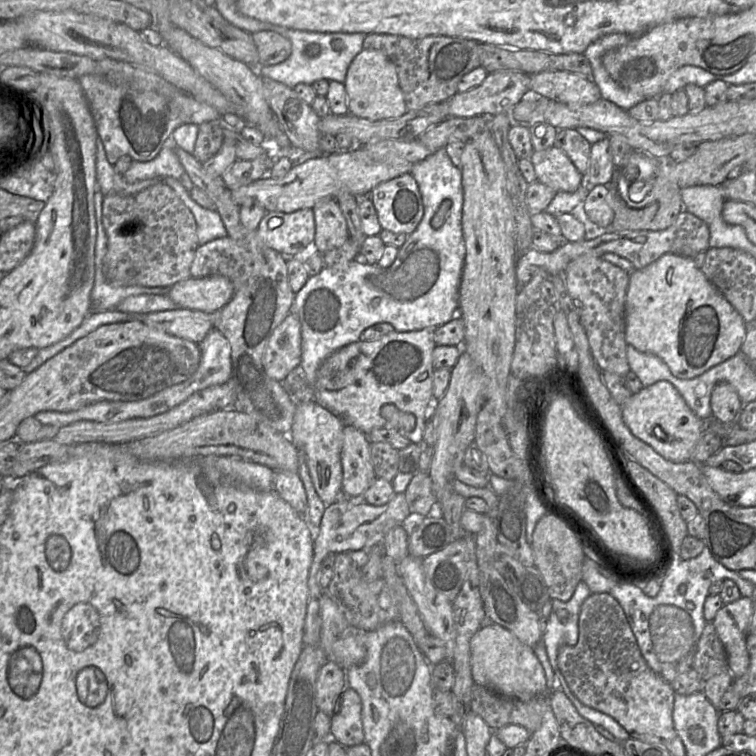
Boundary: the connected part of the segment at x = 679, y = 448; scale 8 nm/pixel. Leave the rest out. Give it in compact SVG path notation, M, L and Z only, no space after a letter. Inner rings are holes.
M668 381L643 387L621 405L622 417L634 436L649 444L672 462L690 460L703 434L703 421L688 407L679 391Z

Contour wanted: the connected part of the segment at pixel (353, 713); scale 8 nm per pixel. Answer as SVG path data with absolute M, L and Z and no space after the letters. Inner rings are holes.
M351 687L343 690L337 711L330 717L330 738L345 748L364 743L362 702Z

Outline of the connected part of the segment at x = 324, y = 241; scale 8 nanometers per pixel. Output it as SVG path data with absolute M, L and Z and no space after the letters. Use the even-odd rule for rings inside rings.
M332 198L323 199L312 210L315 218L313 250L323 255L341 247L349 239L349 232L337 201Z

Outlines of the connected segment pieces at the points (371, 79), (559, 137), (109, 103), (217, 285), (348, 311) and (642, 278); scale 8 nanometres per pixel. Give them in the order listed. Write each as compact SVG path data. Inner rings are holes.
M362 49L350 63L345 81L348 113L371 121L396 119L406 113L395 65L383 52Z
M558 129L554 146L565 152L582 175L586 174L589 167L591 144L576 129Z
M94 74L83 75L78 81L111 165L116 164L124 155L131 157L133 161L150 161L158 155L166 139L180 125L190 123L199 126L221 118L217 109L197 101L187 93L166 99L154 91L137 91L129 86L114 86Z
M224 276L189 277L169 288L168 296L179 308L216 313L235 293L232 282Z
M443 148L433 152L426 159L414 163L410 174L414 177L418 185L419 192L422 198L423 207L424 207L424 213L416 229L407 236L404 244L398 249L398 253L393 264L389 267L383 268L380 267L377 263L367 264L367 263L362 263L362 261L354 260L349 263L346 269L340 271L332 270L328 267L323 267L323 269L320 271L319 274L309 277L306 284L294 296L292 312L296 314L296 316L300 321L301 338L302 338L301 362L299 367L302 369L303 375L306 380L305 392L301 396L300 402L315 401L314 383L316 381L317 370L320 367L320 365L323 363L323 361L336 350L346 345L349 345L351 343L359 341L362 332L368 327L375 325L377 323L390 323L394 327L394 330L397 332L410 332L410 331L422 330L426 328L436 329L437 327L452 320L458 314L459 290L460 290L460 283L461 283L463 266L464 266L464 259L466 255L465 241L462 232L463 187L462 187L461 169L452 163L452 161L450 160L450 158L448 157L448 155L446 154ZM444 200L450 200L451 207L448 210L448 214L443 225L438 229L433 229L431 225L432 218L436 214L441 203Z
M666 253L642 269L634 269L629 274L629 283L625 299L625 339L628 345L638 351L660 357L670 368L672 374L680 379L695 378L710 368L724 362L740 351L746 334L746 322L740 313L728 302L721 292L695 266L692 258L673 253Z

